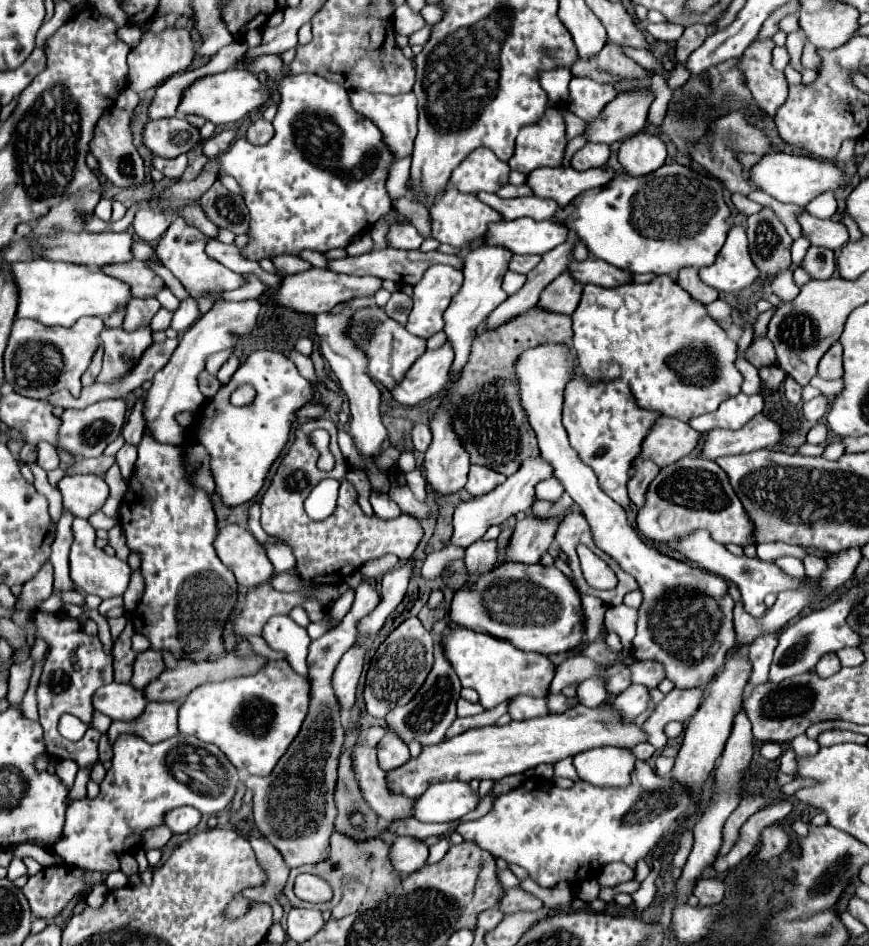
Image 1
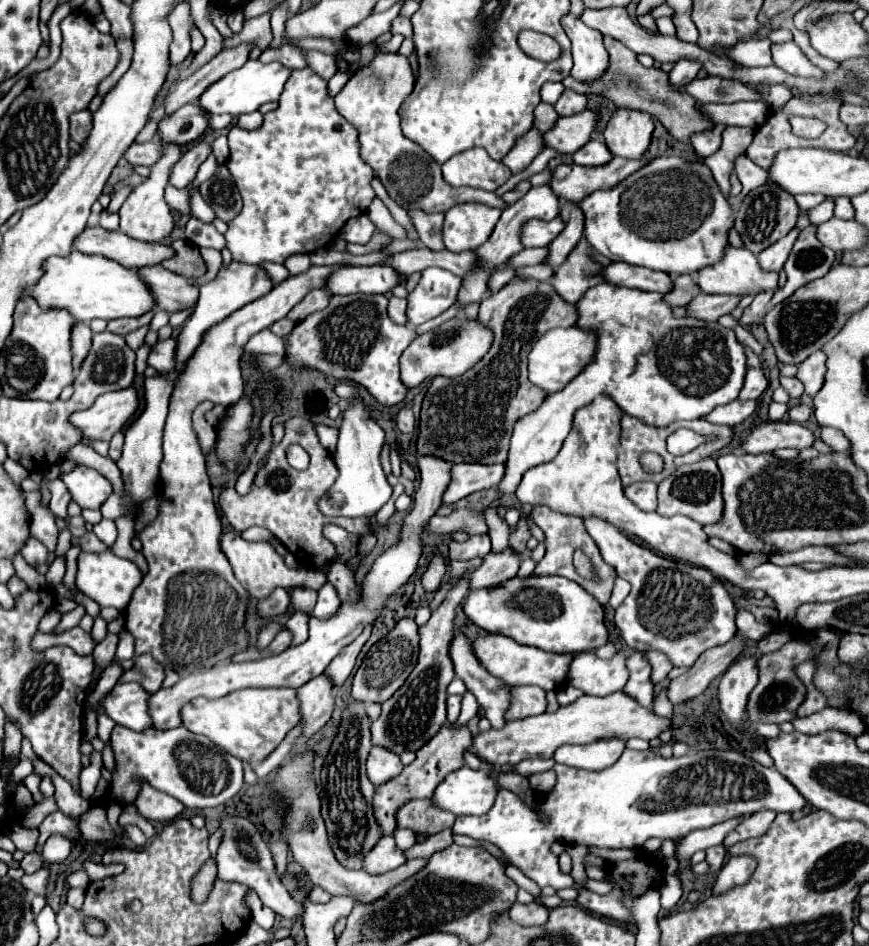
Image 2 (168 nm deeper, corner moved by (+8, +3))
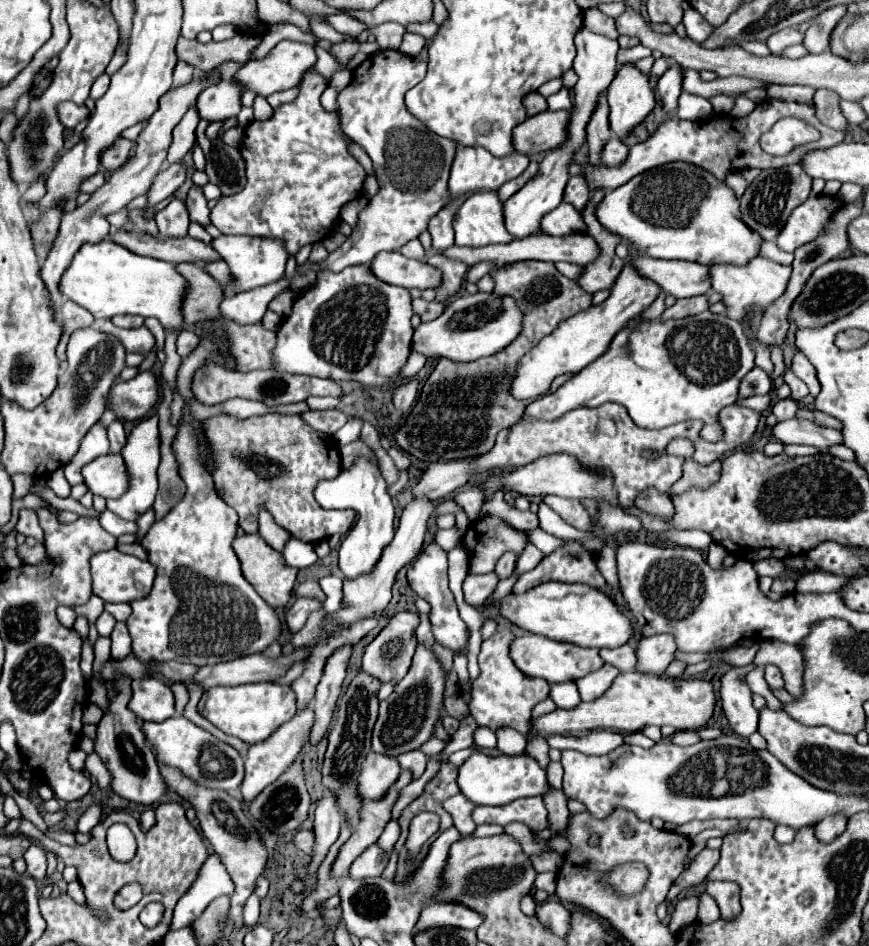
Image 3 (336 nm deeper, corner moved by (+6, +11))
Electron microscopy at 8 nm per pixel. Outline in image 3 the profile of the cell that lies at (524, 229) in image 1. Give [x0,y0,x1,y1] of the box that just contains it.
[540,202,584,236]

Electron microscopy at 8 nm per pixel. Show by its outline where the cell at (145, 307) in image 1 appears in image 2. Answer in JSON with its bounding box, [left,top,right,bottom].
[108,312,152,336]

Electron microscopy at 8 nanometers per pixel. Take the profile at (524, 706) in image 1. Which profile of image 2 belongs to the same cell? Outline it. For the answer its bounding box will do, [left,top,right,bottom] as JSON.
[450,630,510,728]

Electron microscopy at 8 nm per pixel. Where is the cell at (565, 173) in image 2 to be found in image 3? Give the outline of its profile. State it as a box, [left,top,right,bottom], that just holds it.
[582,100,846,190]

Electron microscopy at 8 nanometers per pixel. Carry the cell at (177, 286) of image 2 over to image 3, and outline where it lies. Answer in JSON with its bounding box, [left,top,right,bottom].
[176,262,222,324]

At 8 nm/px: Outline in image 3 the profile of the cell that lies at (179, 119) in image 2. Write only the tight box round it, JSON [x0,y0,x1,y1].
[196,80,242,122]

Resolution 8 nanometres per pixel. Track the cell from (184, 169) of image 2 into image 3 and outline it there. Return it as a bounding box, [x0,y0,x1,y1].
[148,162,186,206]

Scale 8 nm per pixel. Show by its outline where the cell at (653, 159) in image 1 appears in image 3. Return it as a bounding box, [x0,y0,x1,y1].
[608,64,654,140]

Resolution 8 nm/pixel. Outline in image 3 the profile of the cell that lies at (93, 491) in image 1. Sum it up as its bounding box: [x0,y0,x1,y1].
[82,454,128,498]

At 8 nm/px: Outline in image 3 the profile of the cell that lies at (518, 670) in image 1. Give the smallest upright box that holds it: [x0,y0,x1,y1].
[510,634,604,684]

